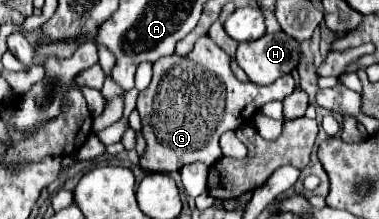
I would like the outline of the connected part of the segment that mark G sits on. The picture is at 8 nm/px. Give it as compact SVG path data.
M207 35L197 39L187 57L173 53L155 61L151 85L139 91L137 111L147 141L145 153L139 155L139 167L143 171L173 173L195 161L213 165L223 157L219 137L225 131L249 123L259 107L269 101L281 101L293 87L295 81L291 75L283 75L267 87L243 83L233 75L231 57L221 47L217 47Z

